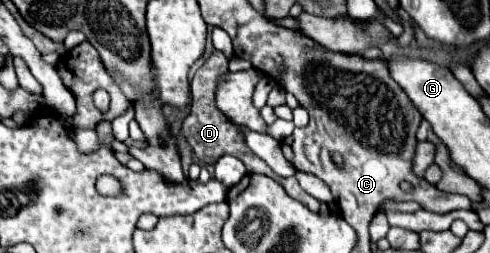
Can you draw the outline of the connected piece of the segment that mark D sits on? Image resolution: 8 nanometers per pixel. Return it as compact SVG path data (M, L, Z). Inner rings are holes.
M213 51L213 53L207 57L207 61L201 65L201 69L195 73L195 77L193 77L193 83L191 83L193 101L191 101L191 111L189 111L189 115L185 117L185 121L183 121L183 135L185 135L185 139L189 141L189 145L193 147L195 157L197 157L199 161L203 161L205 165L215 165L215 161L217 161L219 157L223 157L223 155L227 155L227 153L229 153L229 155L235 155L237 159L241 159L241 161L245 163L245 167L247 167L249 173L259 173L259 175L267 175L267 177L275 179L277 183L283 185L283 189L285 189L293 199L301 201L305 207L309 207L311 211L317 213L319 207L321 207L321 203L319 203L315 197L307 195L307 193L301 189L301 185L297 183L295 177L279 177L277 173L273 173L271 167L269 167L263 159L259 159L259 157L247 147L245 137L243 137L243 133L237 129L237 125L229 123L229 119L225 119L225 115L215 107L215 83L217 83L217 77L219 77L221 73L227 73L227 71L229 71L227 67L229 67L227 57L225 57L221 51Z

